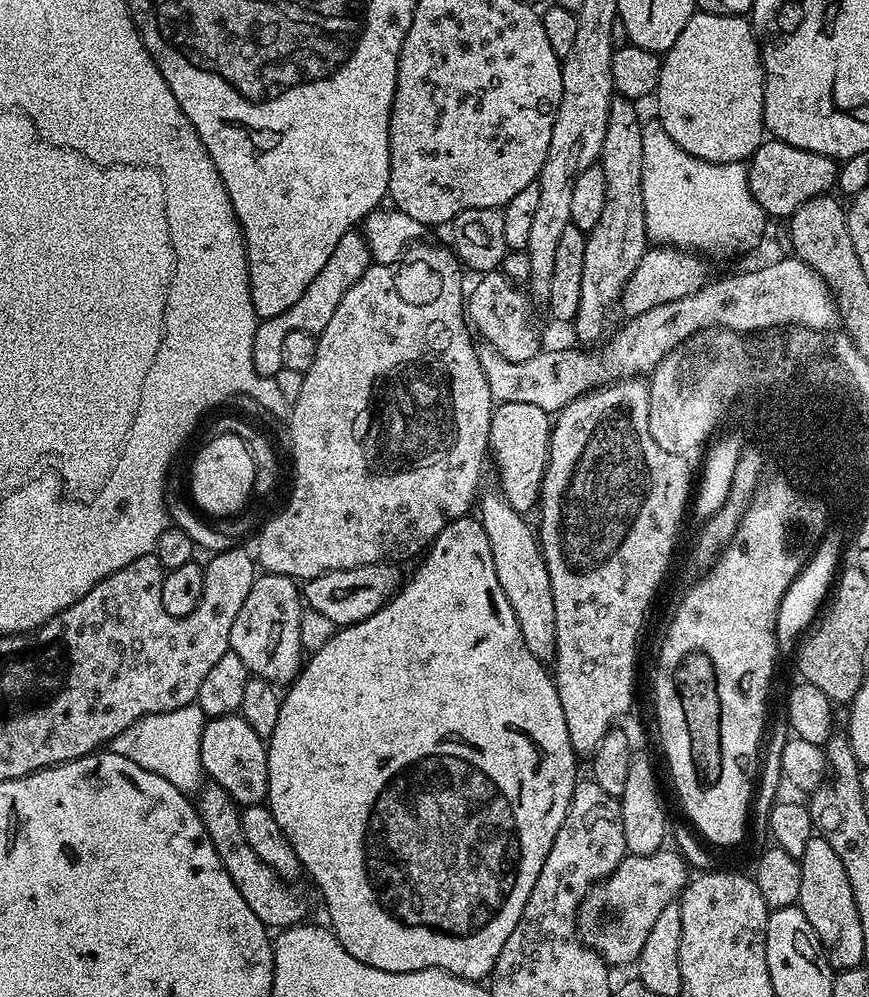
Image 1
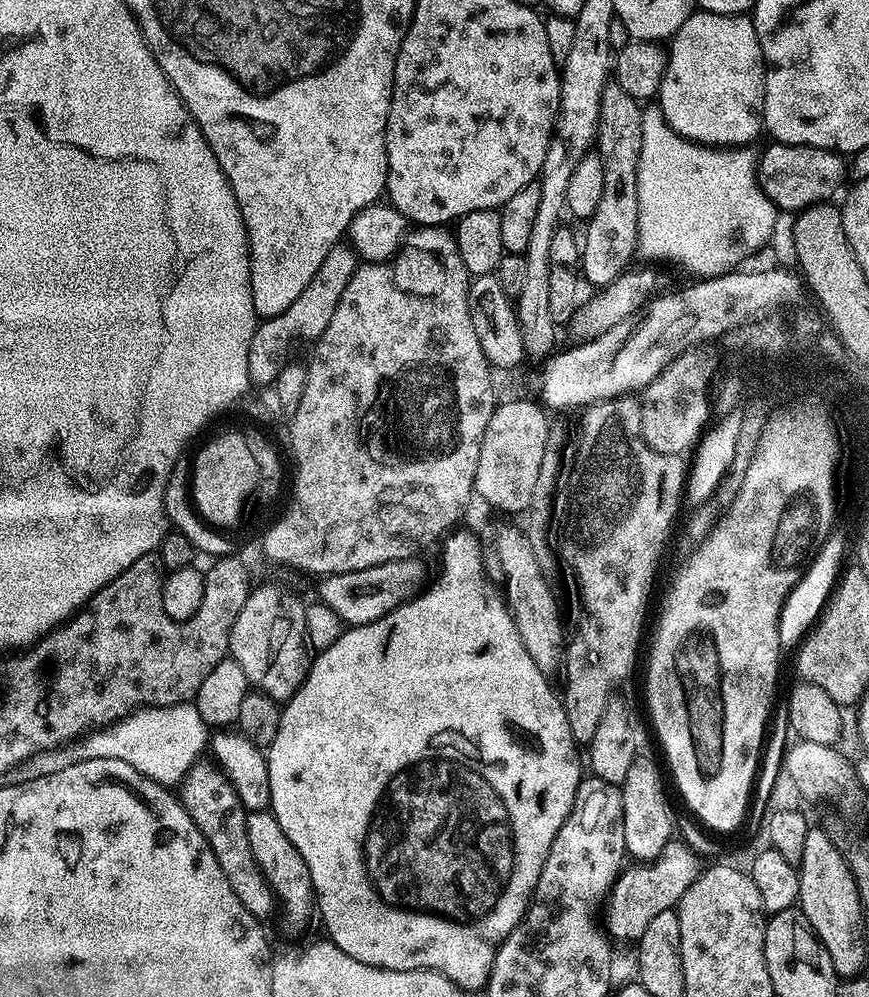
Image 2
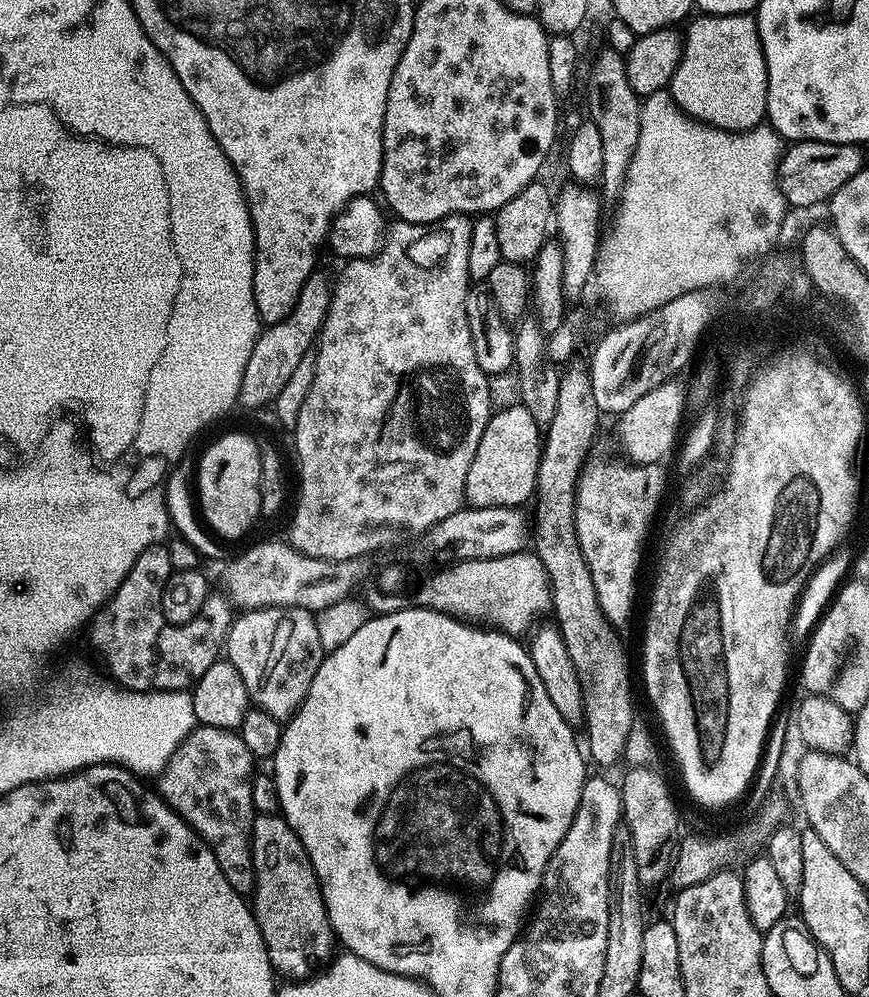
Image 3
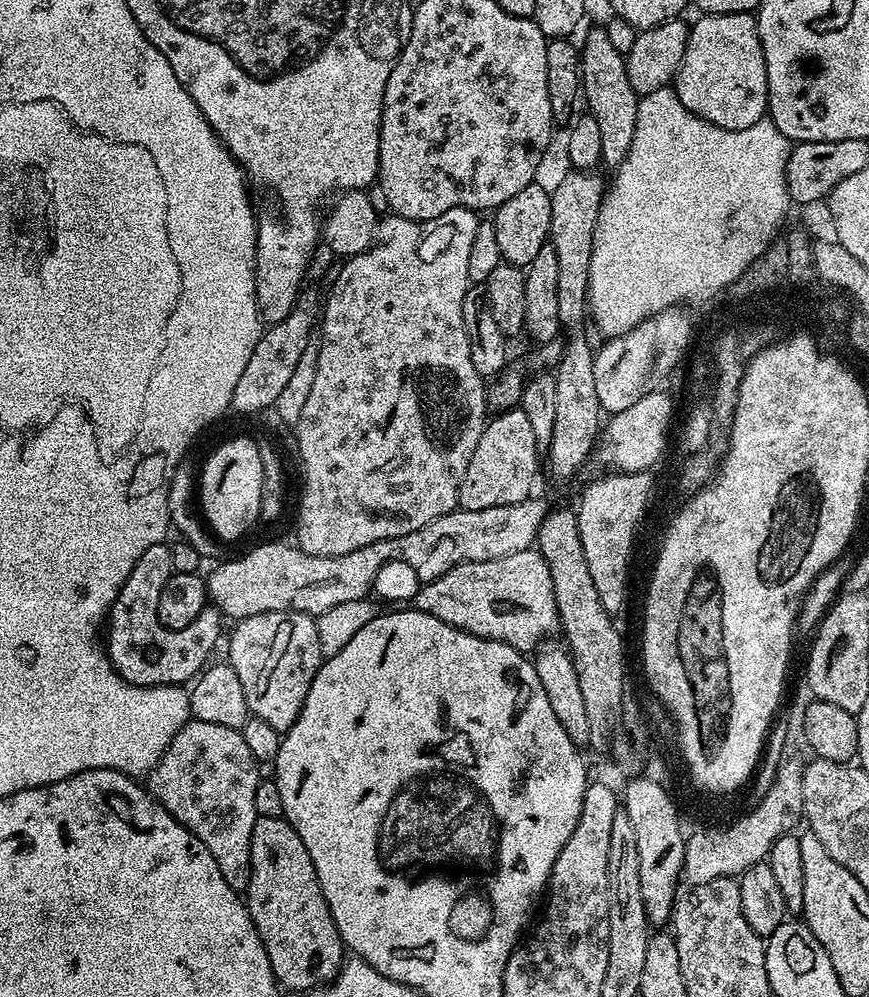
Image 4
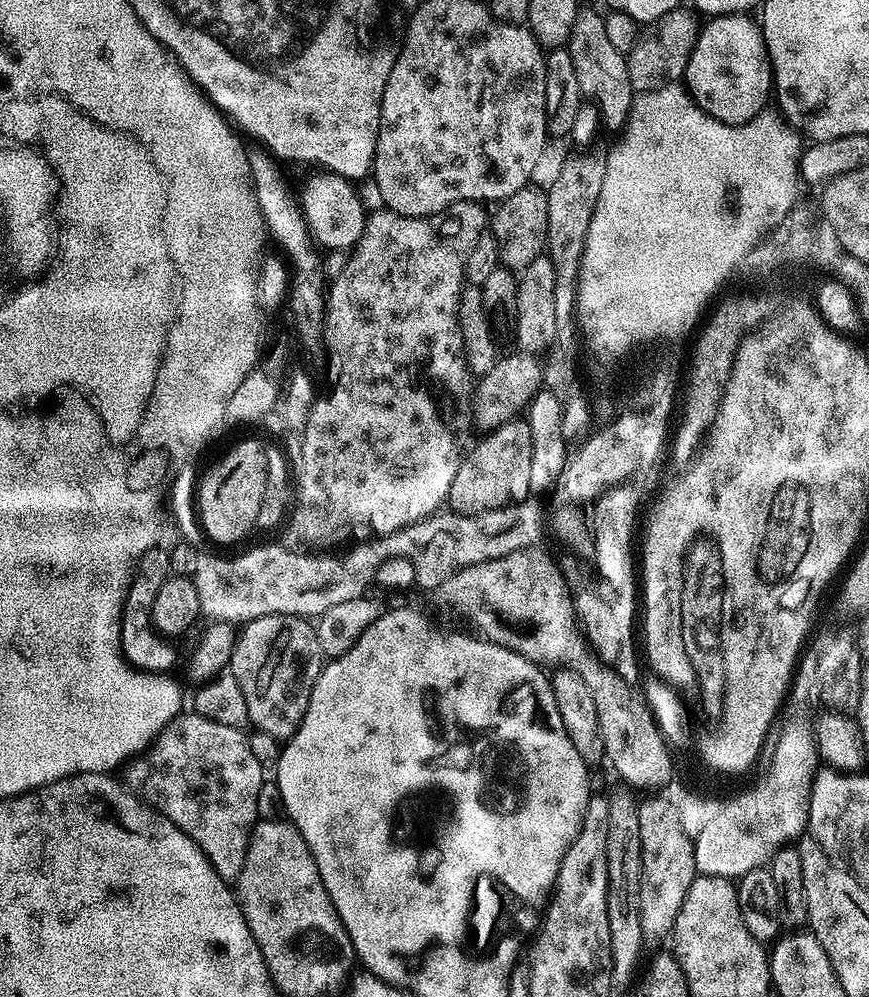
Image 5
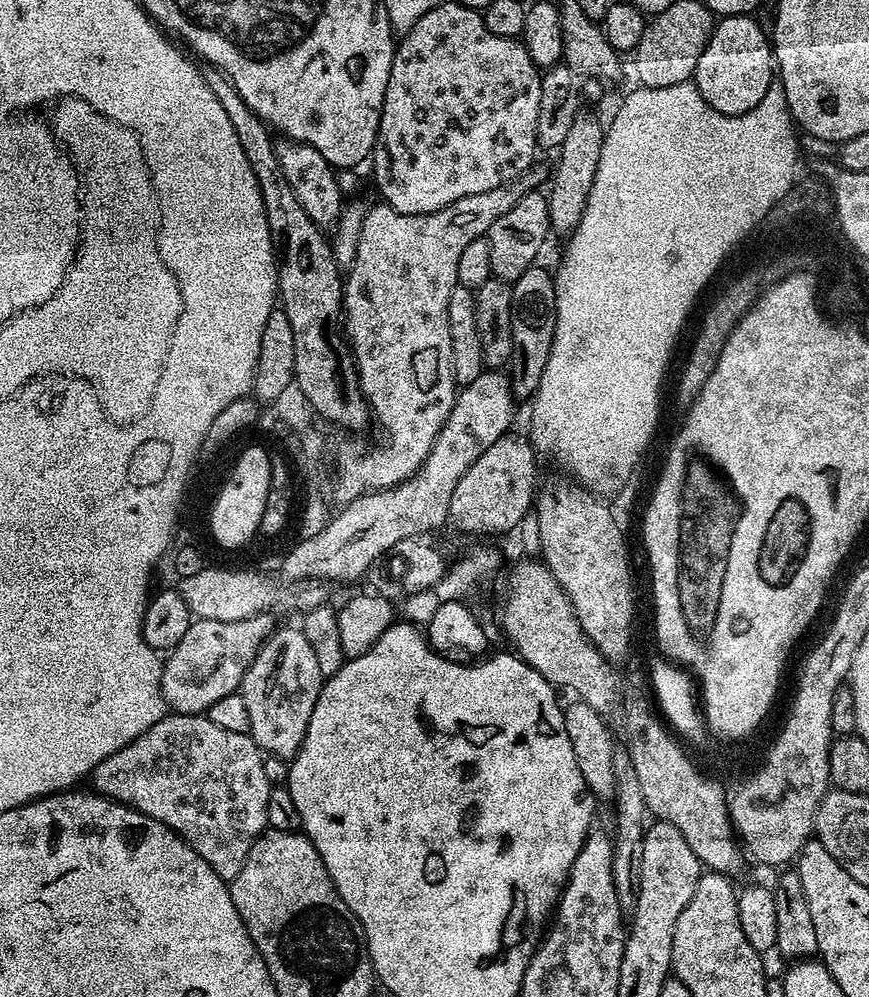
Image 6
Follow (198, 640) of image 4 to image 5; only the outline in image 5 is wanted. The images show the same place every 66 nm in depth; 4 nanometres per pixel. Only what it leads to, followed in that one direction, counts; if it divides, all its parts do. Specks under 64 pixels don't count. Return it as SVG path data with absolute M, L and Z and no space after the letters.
M157 546L149 550L140 559L136 573L132 576L132 585L124 603L124 614L120 619L120 649L130 664L144 672L171 673L176 652L169 641L161 636L152 626L152 607L158 595L158 586L170 575L168 552Z

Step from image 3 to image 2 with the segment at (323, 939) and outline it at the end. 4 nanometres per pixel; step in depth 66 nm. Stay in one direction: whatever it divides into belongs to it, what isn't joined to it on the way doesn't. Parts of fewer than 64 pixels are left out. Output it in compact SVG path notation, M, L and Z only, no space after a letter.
M271 811L248 812L246 830L250 838L250 850L254 850L254 858L268 879L272 895L278 901L278 916L284 919L284 924L290 931L296 932L314 920L314 893L310 866L306 866L306 858L298 854L294 842L282 834L282 826L278 826L278 818Z

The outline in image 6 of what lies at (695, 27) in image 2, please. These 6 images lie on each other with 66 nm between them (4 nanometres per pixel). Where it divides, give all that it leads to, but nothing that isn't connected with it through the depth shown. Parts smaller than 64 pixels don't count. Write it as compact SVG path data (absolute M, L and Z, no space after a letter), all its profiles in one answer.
M751 15L725 16L715 21L712 37L708 39L706 50L702 50L702 58L698 58L698 66L694 83L702 98L714 112L727 116L740 116L744 112L754 110L758 102L766 98L774 79L774 49L769 33L760 29L760 24Z

